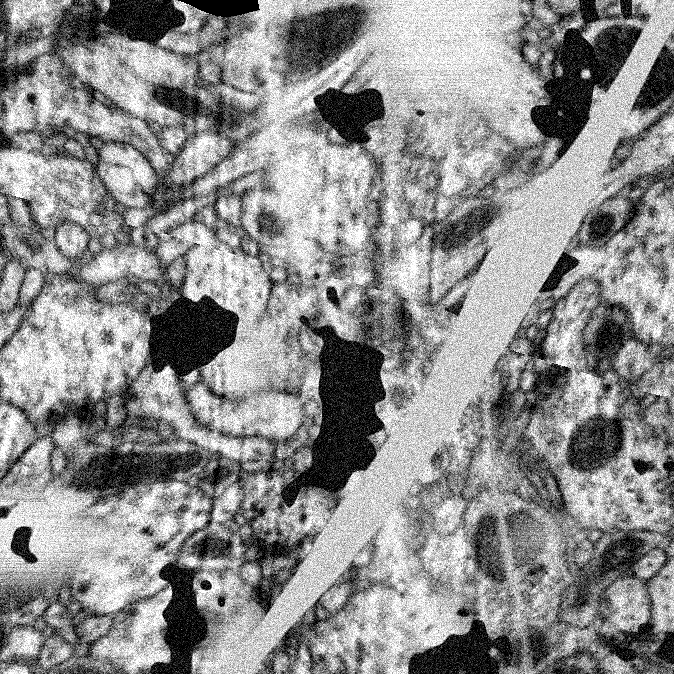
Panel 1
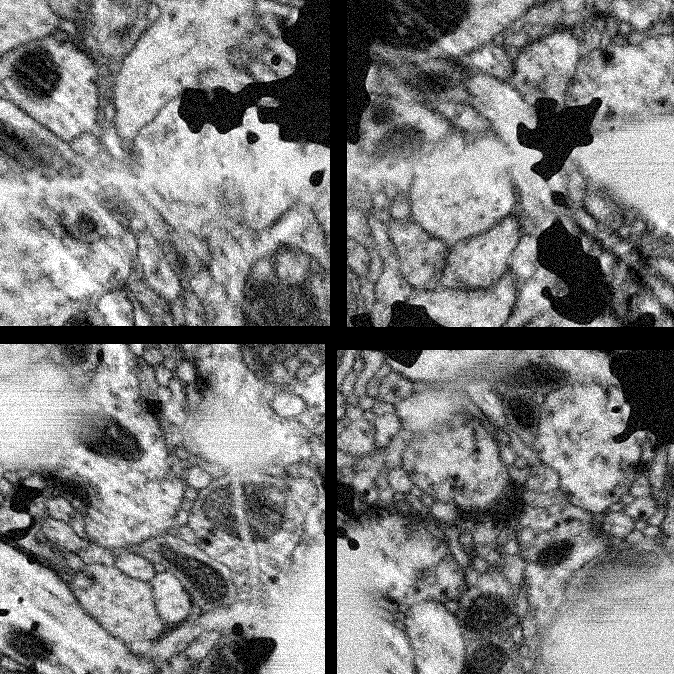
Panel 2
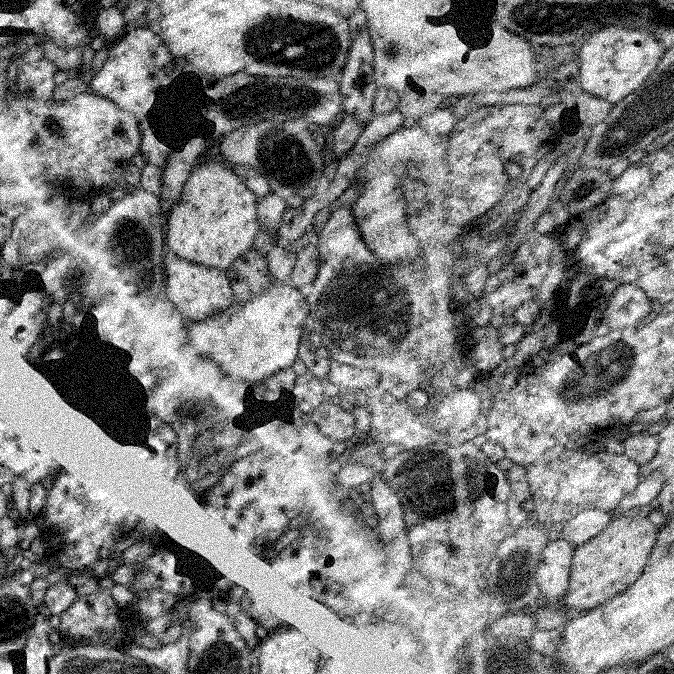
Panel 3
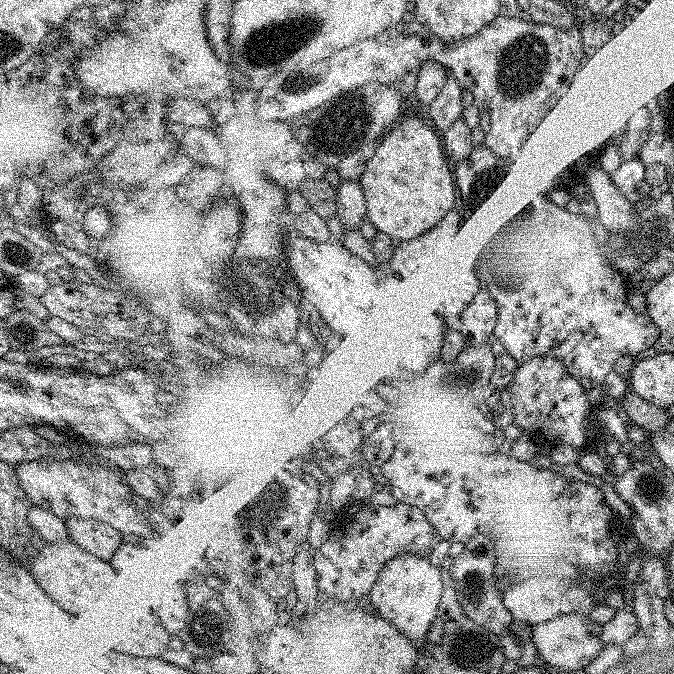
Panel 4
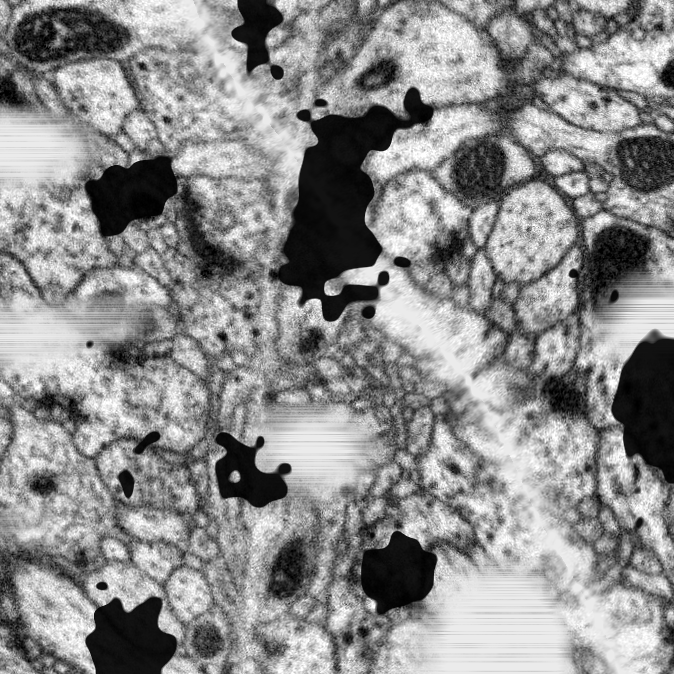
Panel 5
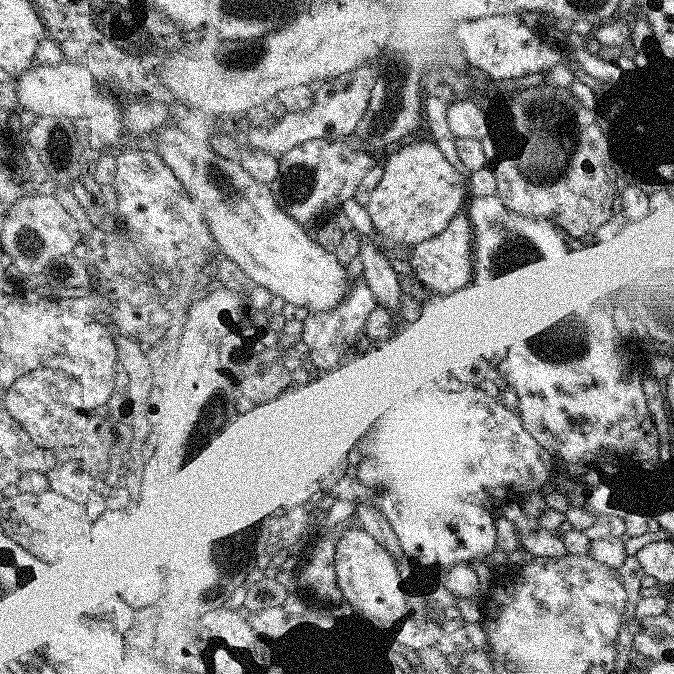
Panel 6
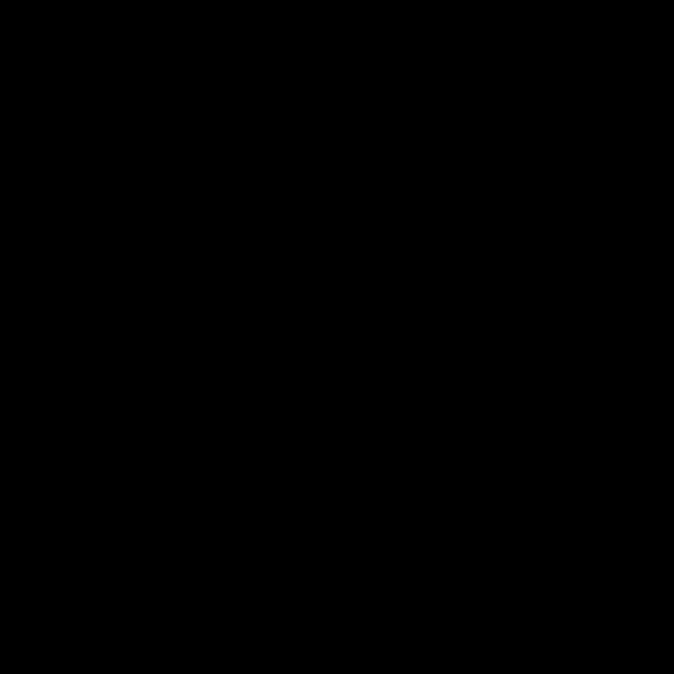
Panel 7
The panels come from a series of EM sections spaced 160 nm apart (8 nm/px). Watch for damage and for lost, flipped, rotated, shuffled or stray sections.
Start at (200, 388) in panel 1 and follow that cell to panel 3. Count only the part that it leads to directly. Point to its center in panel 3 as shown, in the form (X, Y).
(252, 340)

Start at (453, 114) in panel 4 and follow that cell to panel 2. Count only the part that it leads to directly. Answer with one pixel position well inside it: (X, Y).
(543, 71)

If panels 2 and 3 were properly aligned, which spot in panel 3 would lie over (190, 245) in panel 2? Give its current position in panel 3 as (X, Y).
(472, 242)

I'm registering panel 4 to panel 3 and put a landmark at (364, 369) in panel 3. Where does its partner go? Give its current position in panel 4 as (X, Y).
(275, 350)

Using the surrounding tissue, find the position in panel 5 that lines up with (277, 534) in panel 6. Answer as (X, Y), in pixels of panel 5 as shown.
(341, 516)

